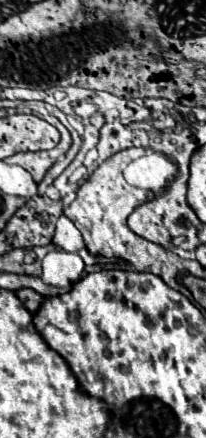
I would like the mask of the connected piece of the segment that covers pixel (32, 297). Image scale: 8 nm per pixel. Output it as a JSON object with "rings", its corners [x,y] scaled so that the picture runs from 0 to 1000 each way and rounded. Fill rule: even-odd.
{"rings":[[[97,660],[78,664],[78,674],[97,678],[97,687],[117,692],[117,701],[146,710],[146,715],[184,715],[194,696],[214,692],[214,678],[155,660]]]}

